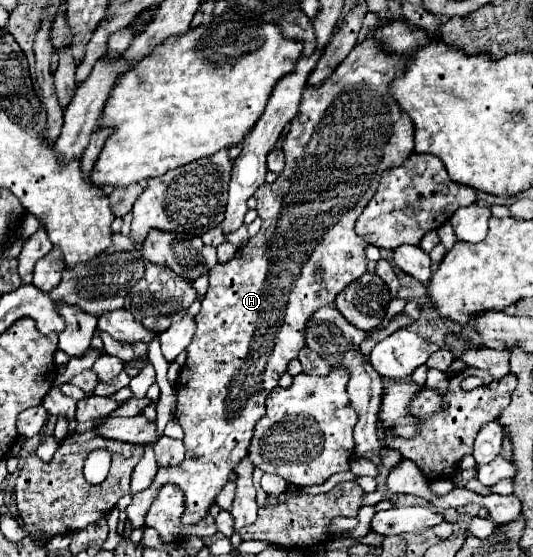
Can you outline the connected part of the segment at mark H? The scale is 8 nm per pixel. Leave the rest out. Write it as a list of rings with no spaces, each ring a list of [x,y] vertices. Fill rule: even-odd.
[[[369,34],[367,42],[357,44],[357,46],[349,52],[349,56],[335,68],[335,72],[333,72],[321,86],[309,86],[309,84],[305,86],[305,90],[303,90],[303,100],[301,100],[301,106],[299,106],[299,112],[297,112],[297,116],[291,120],[289,132],[287,132],[287,136],[285,136],[285,140],[283,140],[285,168],[283,168],[283,172],[277,176],[277,180],[275,180],[273,184],[263,184],[263,186],[259,186],[259,188],[255,190],[257,212],[259,212],[259,218],[263,220],[261,230],[259,230],[253,238],[249,238],[249,242],[247,242],[245,246],[241,246],[241,248],[235,252],[235,256],[233,256],[227,264],[217,264],[217,266],[211,268],[211,272],[209,272],[209,290],[207,290],[207,294],[205,294],[205,298],[203,298],[203,302],[201,302],[199,314],[195,316],[197,332],[195,332],[193,342],[187,346],[187,362],[185,362],[185,366],[181,368],[181,374],[179,374],[179,378],[177,378],[177,382],[175,382],[175,386],[173,386],[173,388],[175,388],[175,394],[177,394],[175,418],[177,418],[177,422],[181,424],[181,428],[183,428],[183,432],[185,432],[185,438],[183,438],[185,450],[187,450],[187,452],[185,452],[185,460],[183,460],[183,464],[181,464],[179,468],[177,468],[177,466],[175,466],[175,468],[159,468],[159,472],[157,472],[153,484],[151,484],[147,490],[143,490],[143,492],[133,494],[133,502],[131,502],[131,506],[127,508],[127,518],[129,518],[129,524],[131,524],[133,528],[141,528],[141,526],[145,524],[145,514],[147,514],[147,510],[149,510],[149,506],[151,506],[155,494],[157,494],[157,488],[163,486],[163,484],[169,484],[169,482],[171,482],[171,484],[177,484],[177,486],[183,490],[183,494],[185,494],[185,512],[183,512],[183,518],[181,518],[185,526],[197,524],[197,522],[201,522],[201,520],[207,516],[207,512],[209,512],[211,504],[215,502],[217,494],[219,494],[219,492],[223,490],[223,486],[227,484],[229,472],[235,470],[235,466],[247,456],[247,446],[249,446],[249,442],[251,442],[253,426],[255,426],[255,422],[265,414],[265,398],[267,398],[267,394],[277,386],[281,374],[287,370],[287,364],[289,364],[293,358],[297,358],[297,352],[305,346],[305,344],[303,344],[303,324],[307,322],[307,316],[311,316],[311,314],[313,314],[317,308],[321,308],[321,306],[333,304],[335,296],[337,296],[349,282],[353,282],[355,278],[359,278],[359,276],[365,274],[365,270],[367,270],[365,248],[367,248],[367,246],[365,246],[365,238],[359,236],[359,234],[355,232],[355,222],[357,222],[357,218],[361,216],[361,212],[363,212],[363,208],[367,206],[367,202],[373,198],[373,194],[375,194],[375,190],[377,190],[377,186],[379,186],[381,174],[383,174],[385,170],[391,170],[391,168],[395,168],[395,166],[401,166],[401,164],[409,158],[409,154],[413,152],[413,124],[411,124],[409,118],[397,108],[397,102],[393,102],[393,98],[391,98],[391,94],[389,94],[389,82],[391,82],[393,78],[401,76],[403,70],[405,70],[405,58],[387,56],[387,54],[381,50],[379,42],[373,42],[373,40],[371,40],[371,34]],[[317,266],[321,266],[323,272],[325,272],[325,276],[323,276],[321,282],[317,282],[317,280],[313,278],[313,270],[315,270]]]

